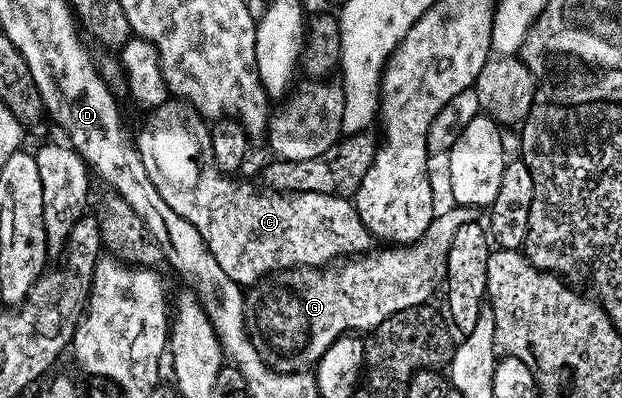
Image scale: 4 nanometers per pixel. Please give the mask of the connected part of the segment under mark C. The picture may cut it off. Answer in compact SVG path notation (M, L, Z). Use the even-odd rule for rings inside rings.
M166 99L162 105L156 106L150 113L153 114L150 115L149 122L138 131L137 137L135 135L135 148L137 154L141 157L143 167L147 167L147 175L151 179L151 183L155 183L155 191L159 191L159 195L163 195L163 200L167 202L167 207L171 207L171 211L175 211L175 215L183 215L183 219L187 219L187 223L191 223L191 227L195 227L195 231L199 231L199 235L203 235L203 243L211 251L211 255L215 255L215 263L219 263L219 267L223 267L223 271L237 285L252 287L261 278L267 277L279 269L325 267L330 263L336 262L338 259L345 259L350 255L364 254L370 248L371 238L369 232L363 223L363 219L359 219L356 204L350 198L336 197L335 195L319 195L318 193L274 193L266 191L256 184L254 184L255 186L240 185L239 182L233 181L237 179L234 179L230 174L224 173L215 163L213 152L211 151L210 122L202 117L201 114L195 112L192 105L187 104L186 101Z

